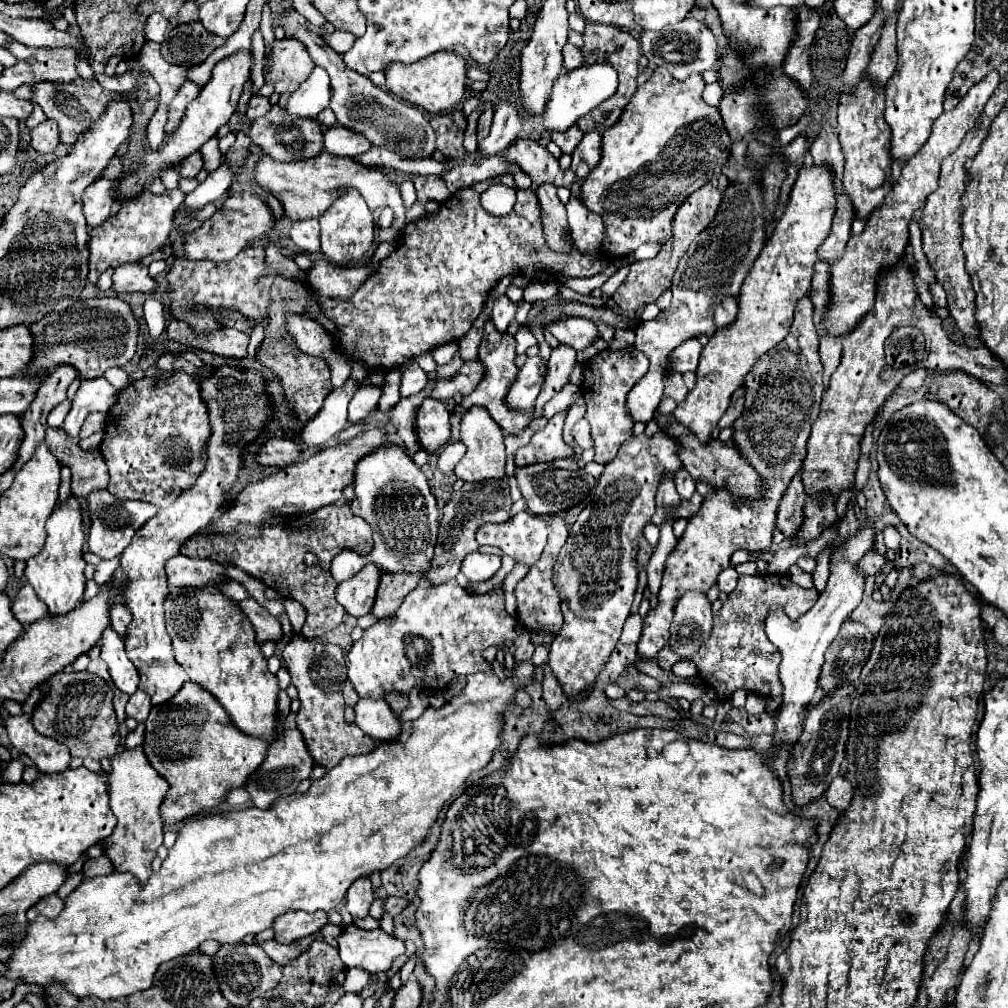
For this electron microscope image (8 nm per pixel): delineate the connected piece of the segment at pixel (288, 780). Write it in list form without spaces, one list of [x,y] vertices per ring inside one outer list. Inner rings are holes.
[[[287,728],[283,730],[269,746],[267,750],[267,758],[263,760],[263,764],[245,780],[243,788],[249,792],[253,806],[257,808],[269,808],[269,804],[281,796],[281,794],[293,794],[297,790],[297,784],[305,778],[309,778],[311,770],[313,770],[315,762],[313,758],[309,758],[307,746],[301,738],[301,732],[297,728]]]

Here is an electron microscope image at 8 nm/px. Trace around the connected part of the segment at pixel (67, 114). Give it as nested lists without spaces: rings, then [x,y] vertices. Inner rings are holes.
[[[77,78],[73,82],[37,82],[31,86],[33,102],[39,104],[49,120],[55,120],[59,126],[59,140],[61,144],[71,146],[79,134],[89,130],[91,122],[99,118],[105,106],[117,96],[115,92],[107,92],[99,86],[97,80],[83,80]]]

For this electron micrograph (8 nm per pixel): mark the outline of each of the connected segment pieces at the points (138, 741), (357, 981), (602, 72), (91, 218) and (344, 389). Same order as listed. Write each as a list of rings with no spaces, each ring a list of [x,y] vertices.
[[[139,724],[133,732],[129,732],[127,734],[127,738],[125,738],[125,746],[127,748],[137,748],[137,746],[141,746],[143,744],[143,724]]]
[[[361,968],[347,970],[343,988],[345,991],[361,992],[369,980],[369,973]]]
[[[599,62],[593,66],[581,66],[581,70],[565,72],[561,78],[557,78],[549,106],[545,108],[545,114],[543,114],[545,128],[551,132],[553,130],[565,132],[579,118],[587,116],[589,112],[599,108],[607,98],[611,98],[617,92],[617,86],[619,86],[619,76],[617,76],[617,70],[609,62]]]
[[[99,178],[83,192],[83,214],[91,228],[95,228],[111,218],[113,202],[115,202],[115,198],[111,194],[113,194],[115,184],[117,182],[113,182],[113,180]]]
[[[351,360],[351,366],[353,366],[353,378],[349,378],[349,382],[343,384],[341,388],[331,390],[331,394],[325,398],[323,408],[317,412],[317,416],[311,418],[299,432],[301,442],[305,446],[323,446],[339,430],[345,428],[347,404],[353,398],[353,394],[357,392],[355,382],[361,382],[367,376],[367,370],[365,370],[365,366],[361,366],[361,362]]]

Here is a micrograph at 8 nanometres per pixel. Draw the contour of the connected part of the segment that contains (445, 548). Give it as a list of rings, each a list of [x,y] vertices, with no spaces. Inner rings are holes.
[[[485,480],[485,482],[469,482],[463,484],[459,492],[453,492],[451,500],[443,508],[443,516],[439,522],[439,540],[435,546],[435,558],[433,566],[429,570],[429,584],[443,584],[451,578],[457,576],[461,562],[467,554],[475,552],[477,540],[475,532],[479,526],[485,522],[505,522],[509,520],[511,512],[511,494],[509,494],[509,484],[507,480]]]

